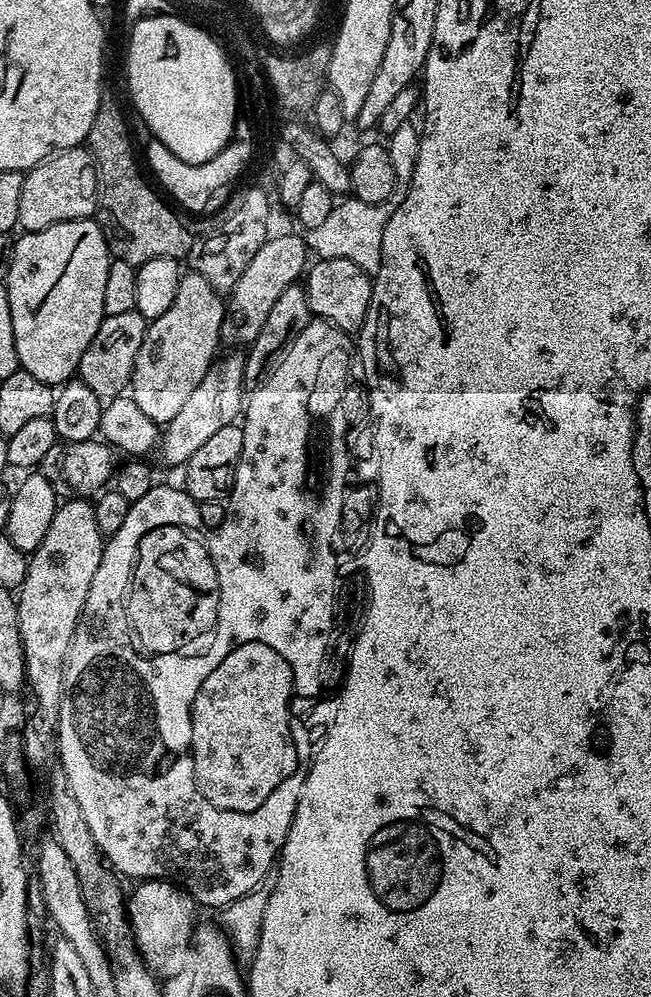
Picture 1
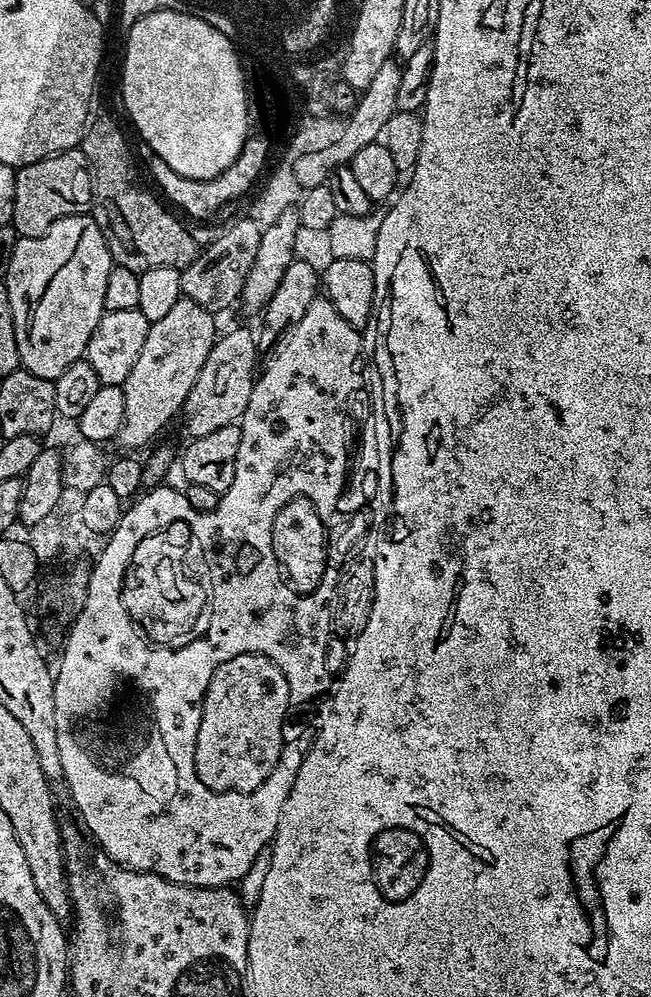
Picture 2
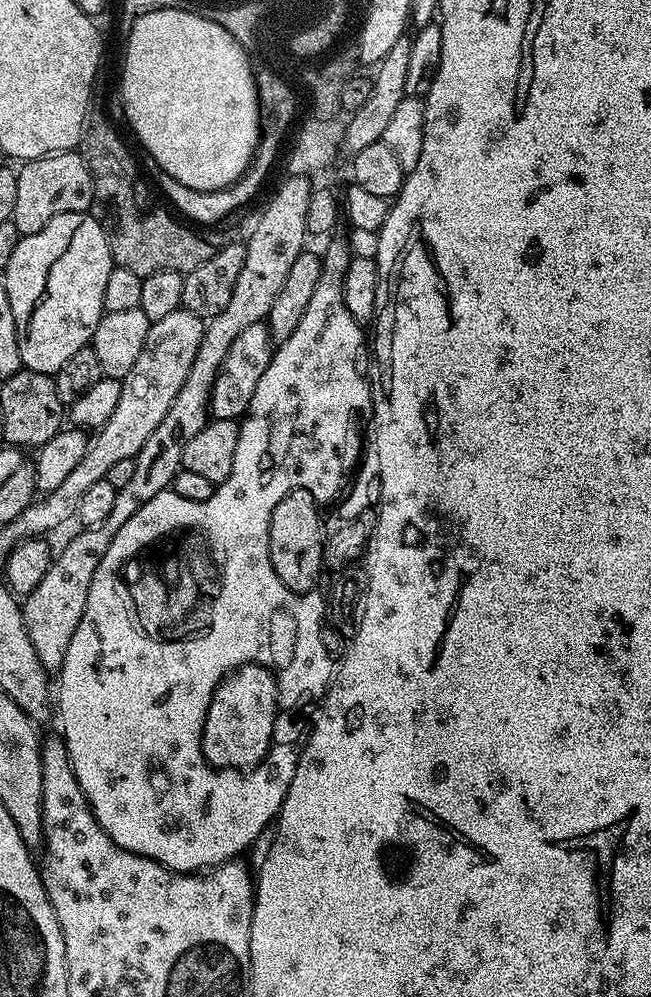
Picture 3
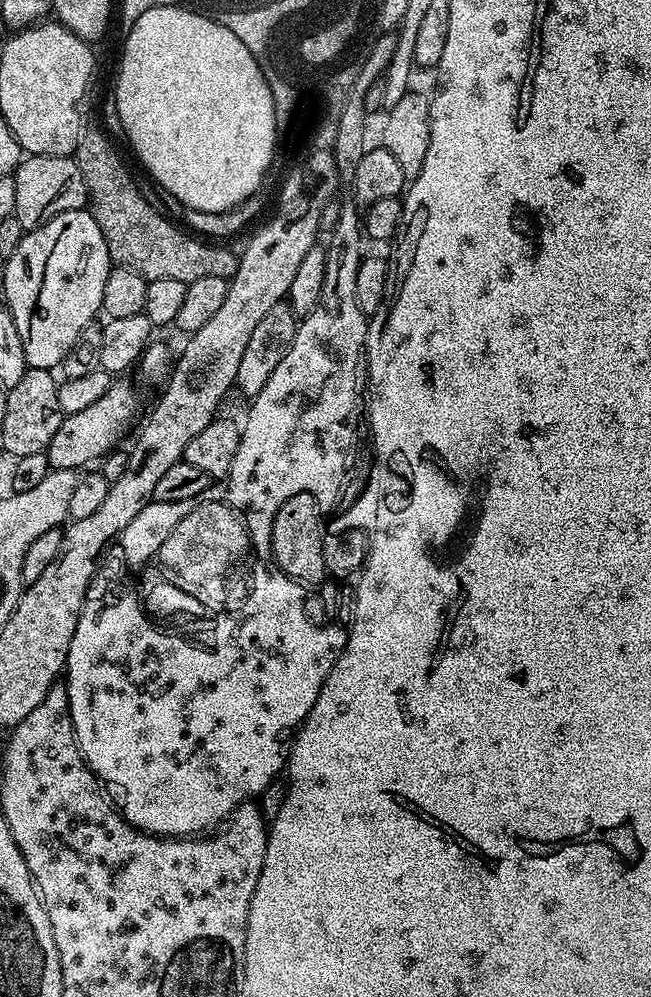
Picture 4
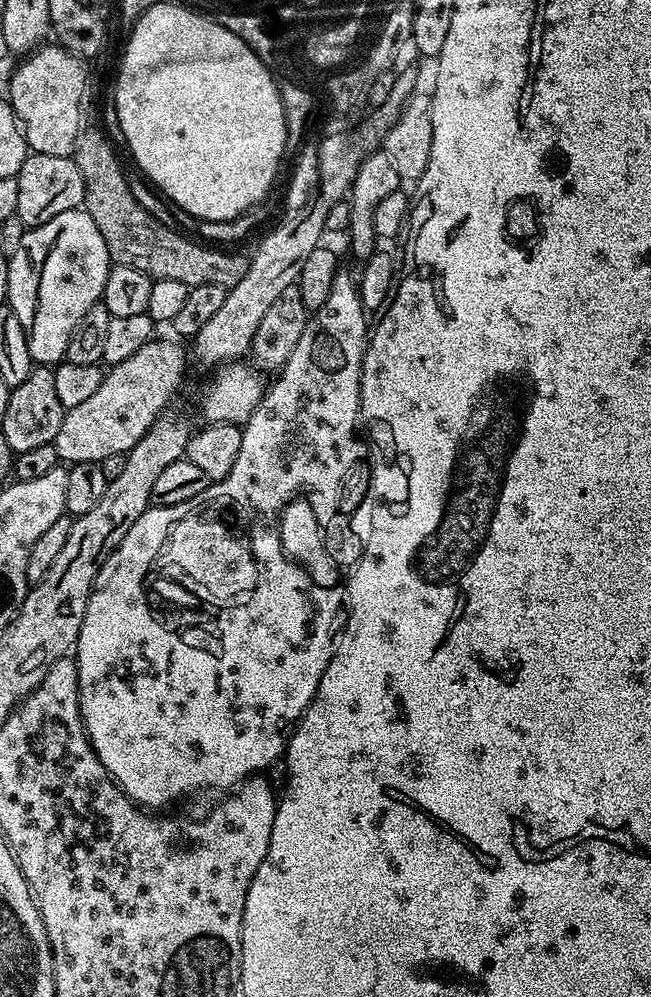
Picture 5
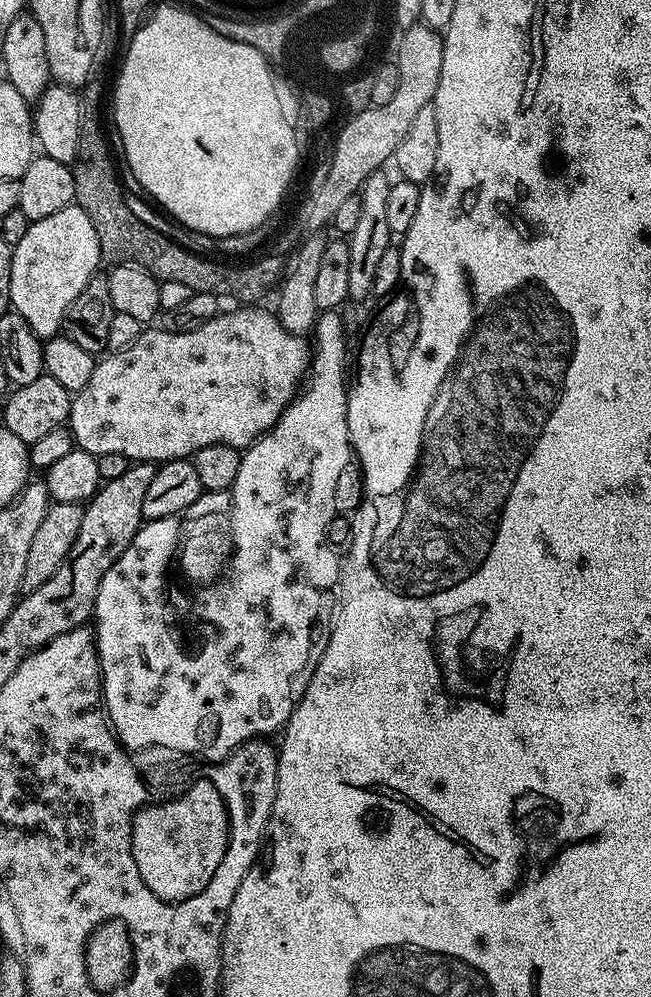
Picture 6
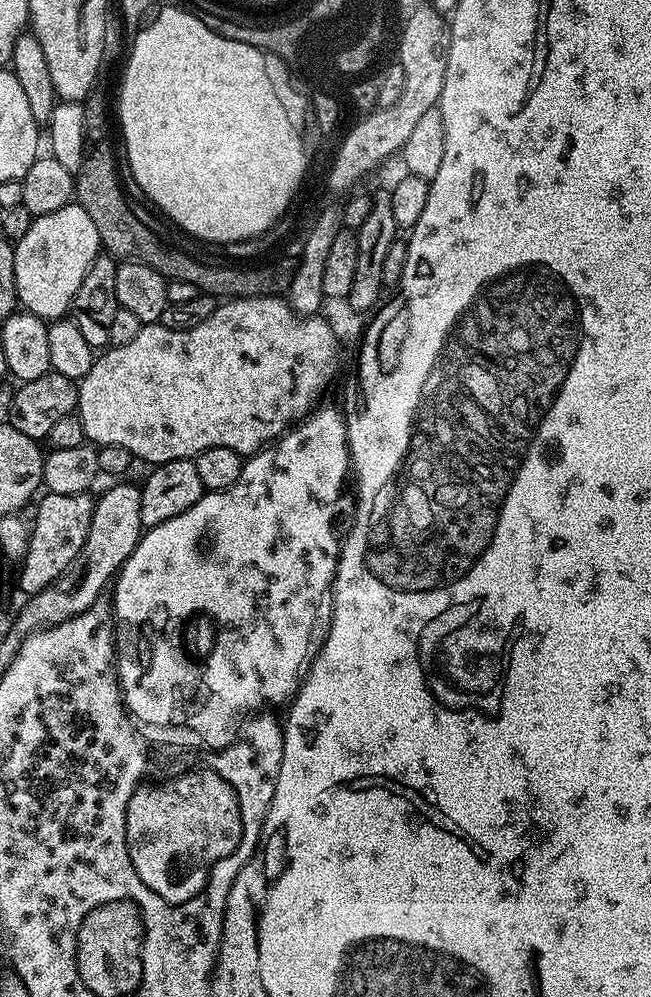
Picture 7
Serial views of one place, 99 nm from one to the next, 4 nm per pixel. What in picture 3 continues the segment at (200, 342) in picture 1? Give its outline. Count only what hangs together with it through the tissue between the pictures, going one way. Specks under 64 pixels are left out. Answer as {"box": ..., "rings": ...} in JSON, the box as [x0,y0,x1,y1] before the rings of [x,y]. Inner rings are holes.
{"box":[11,310,205,538],"rings":[[[183,310],[152,321],[146,334],[146,342],[142,346],[142,354],[138,354],[138,362],[134,362],[130,374],[123,378],[114,414],[110,414],[103,428],[91,437],[82,462],[78,462],[78,466],[70,470],[66,480],[52,492],[41,495],[11,523],[11,531],[16,531],[17,537],[36,538],[41,534],[48,534],[44,532],[66,523],[68,519],[71,521],[75,517],[82,494],[86,494],[86,490],[90,490],[94,482],[105,479],[110,466],[122,462],[122,458],[135,458],[139,454],[146,438],[154,434],[154,426],[162,422],[178,390],[182,388],[182,382],[190,372],[190,362],[194,362],[194,354],[202,340],[204,325],[205,321]]]}

